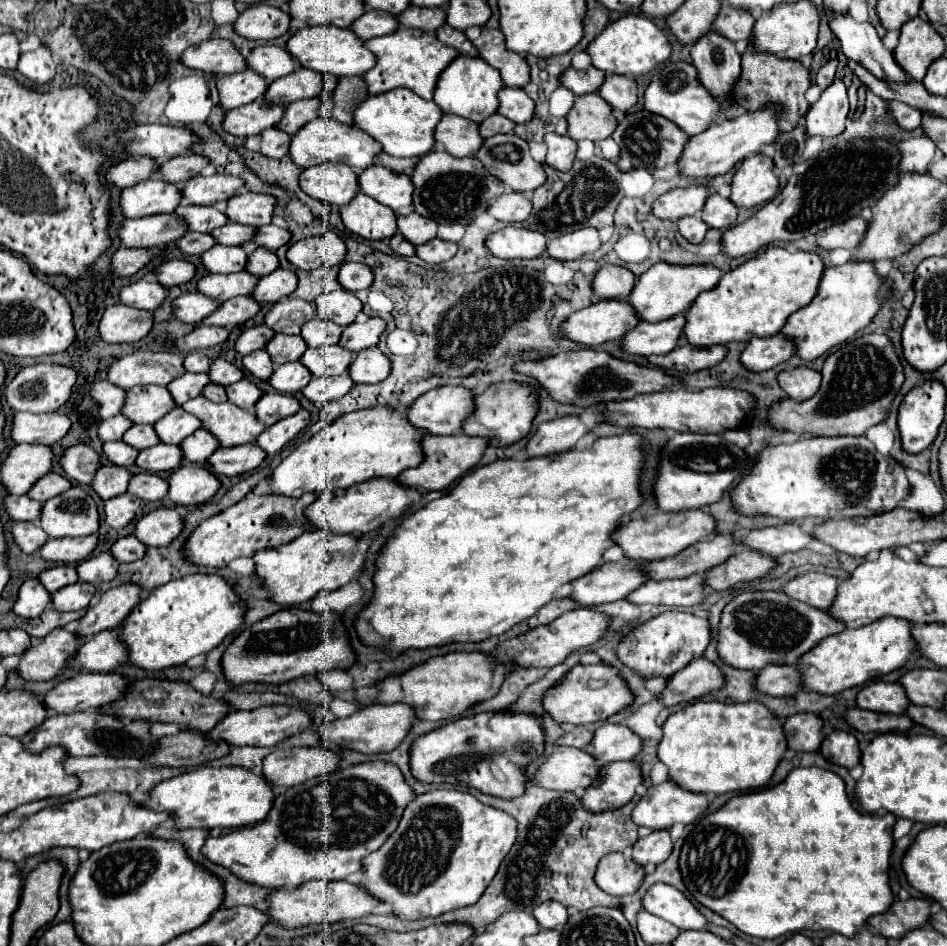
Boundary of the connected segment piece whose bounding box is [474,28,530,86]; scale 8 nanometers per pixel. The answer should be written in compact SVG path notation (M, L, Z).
M484 28L480 38L474 40L474 46L480 50L480 56L488 60L496 70L500 70L504 86L528 84L530 70L524 56L512 52L504 44L504 34L494 28Z

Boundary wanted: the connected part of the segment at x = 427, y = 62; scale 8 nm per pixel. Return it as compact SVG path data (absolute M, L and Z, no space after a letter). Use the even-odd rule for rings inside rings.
M398 28L394 34L368 40L366 46L378 58L378 64L364 74L370 94L382 94L404 86L404 88L412 88L412 92L416 92L424 100L432 100L440 72L460 54L456 52L456 48L448 48L446 44L440 44L440 40L436 40L434 34L420 32L414 28Z

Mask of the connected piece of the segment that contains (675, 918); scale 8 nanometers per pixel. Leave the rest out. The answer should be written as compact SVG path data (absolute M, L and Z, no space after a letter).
M654 884L644 900L644 910L672 922L680 930L704 930L706 918L700 914L700 910L674 886L670 884Z

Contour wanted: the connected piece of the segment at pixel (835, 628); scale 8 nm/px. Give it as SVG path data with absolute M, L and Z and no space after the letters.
M742 592L730 600L718 626L718 654L734 666L758 672L768 664L794 664L804 652L812 650L822 638L838 634L846 624L828 610L810 608L800 600L790 600L784 592Z

